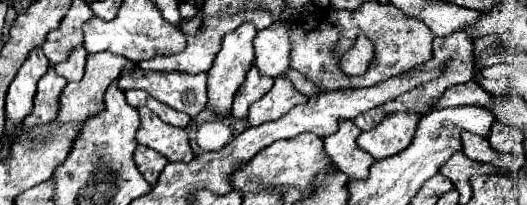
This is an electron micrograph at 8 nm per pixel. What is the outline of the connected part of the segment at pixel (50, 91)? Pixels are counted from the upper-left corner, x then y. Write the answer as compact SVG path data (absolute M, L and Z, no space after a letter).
M50 67L50 71L38 83L38 93L36 93L36 99L34 99L34 109L32 109L32 113L24 121L26 129L32 129L36 125L46 125L46 123L52 123L56 119L58 95L62 95L62 87L66 87L66 83L68 81L58 77L54 73L54 69Z

